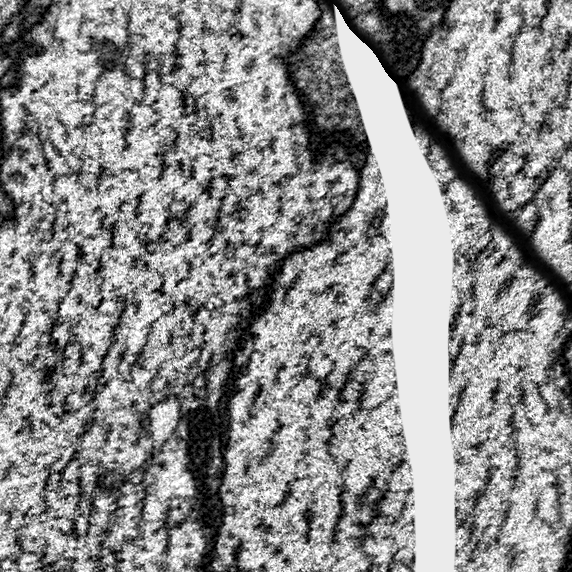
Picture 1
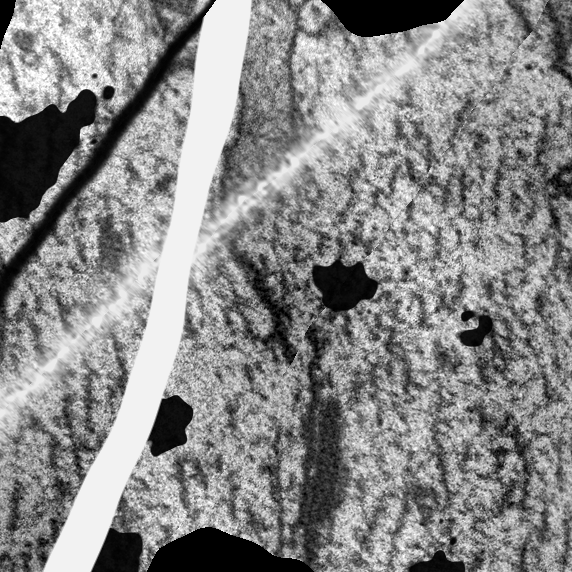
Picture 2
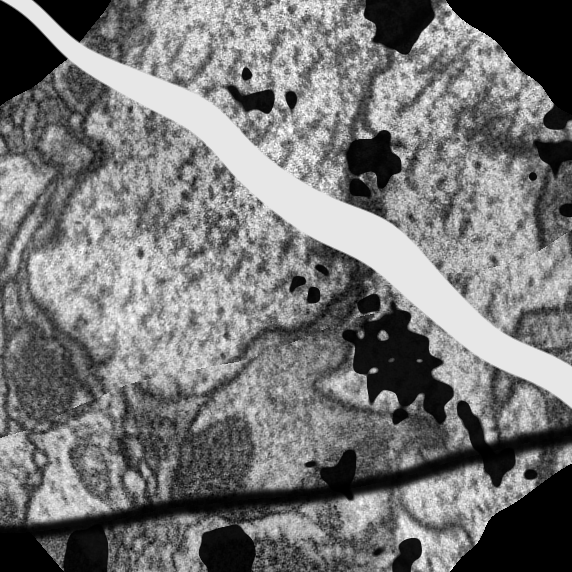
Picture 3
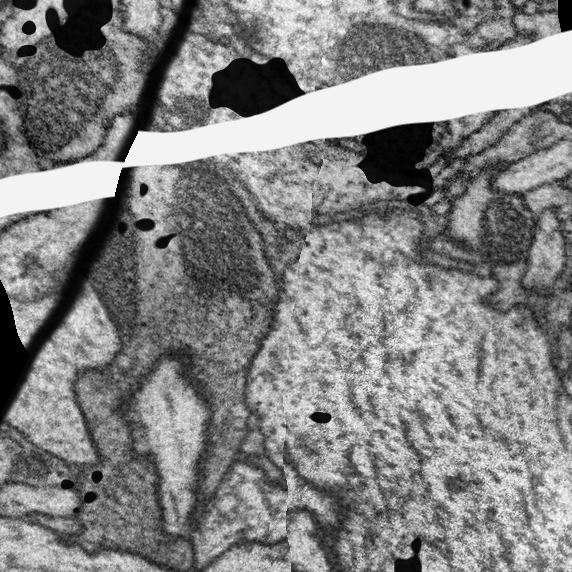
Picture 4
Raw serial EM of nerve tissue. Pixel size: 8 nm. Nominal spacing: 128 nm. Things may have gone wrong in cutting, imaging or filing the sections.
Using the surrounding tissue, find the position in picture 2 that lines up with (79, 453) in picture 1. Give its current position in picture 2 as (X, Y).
(459, 473)

